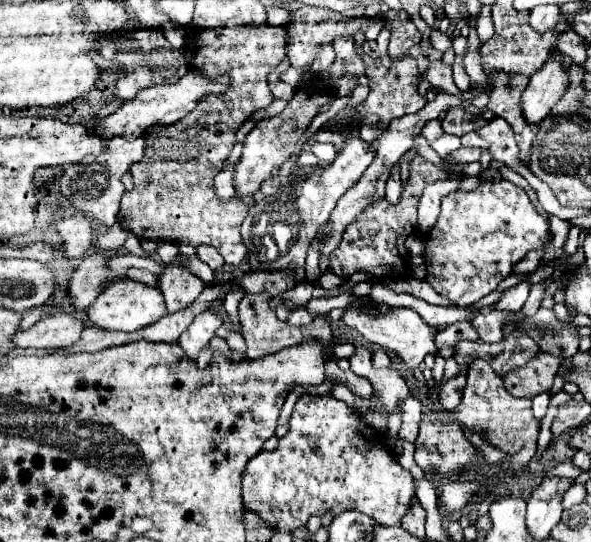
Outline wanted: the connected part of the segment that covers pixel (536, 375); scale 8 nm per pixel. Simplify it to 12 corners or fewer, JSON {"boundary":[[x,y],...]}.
{"boundary":[[539,351],[505,373],[511,395],[533,399],[552,388],[559,357]]}

